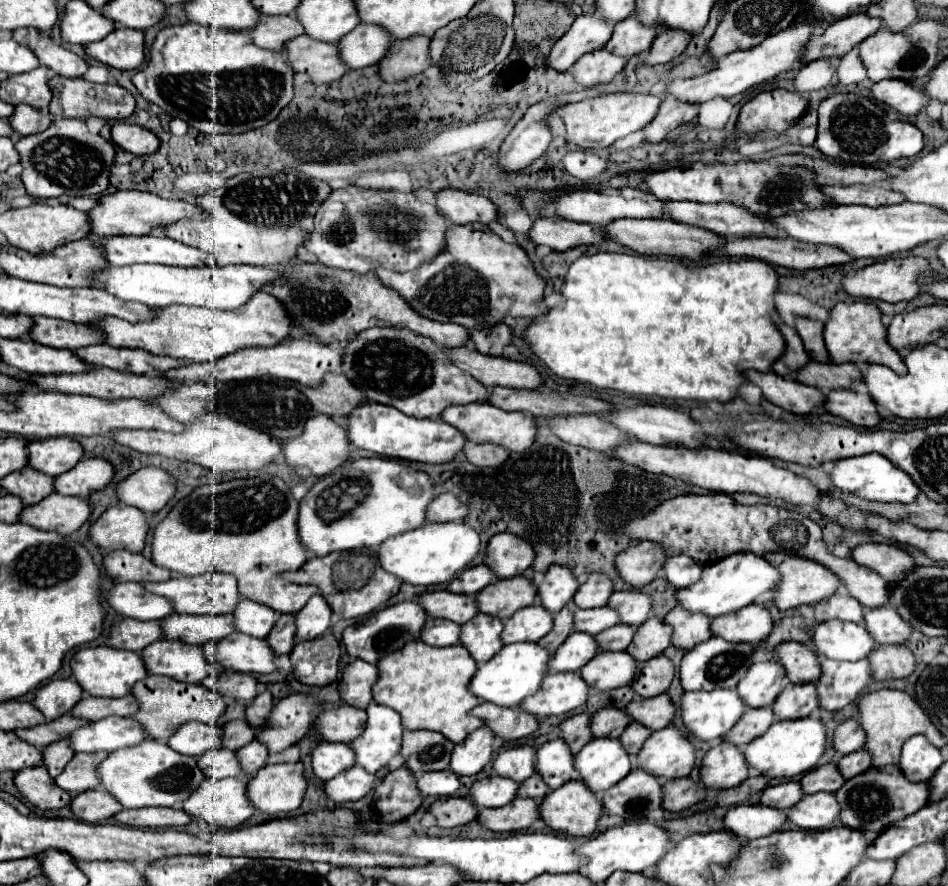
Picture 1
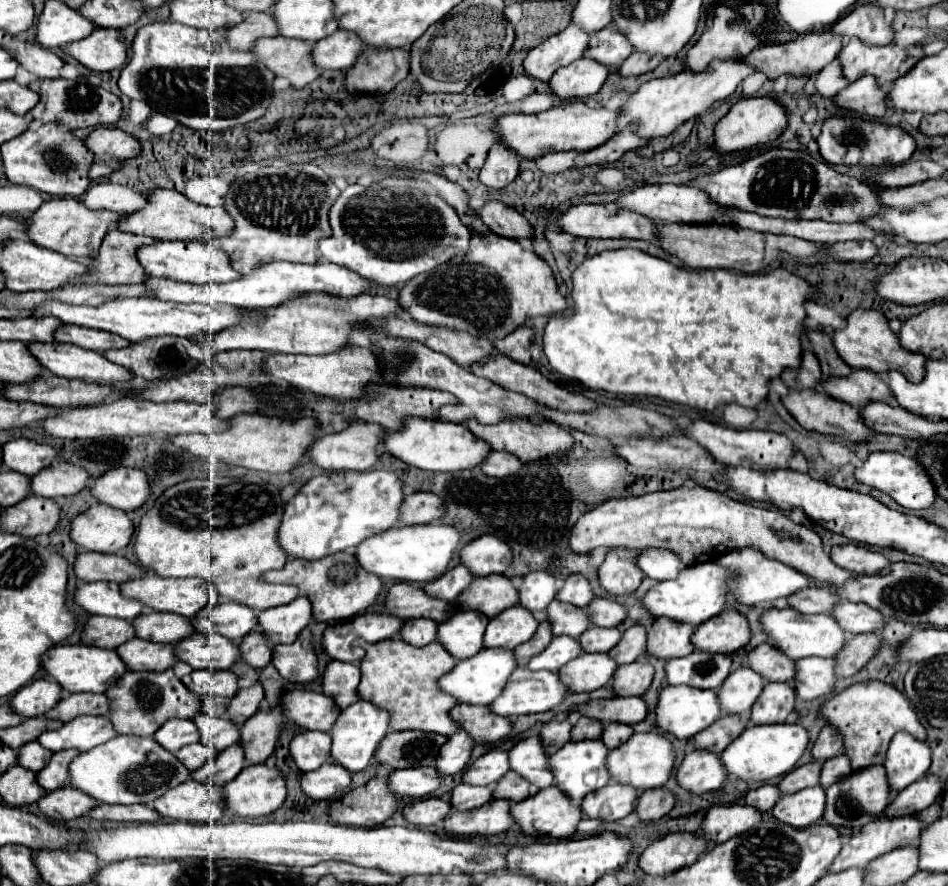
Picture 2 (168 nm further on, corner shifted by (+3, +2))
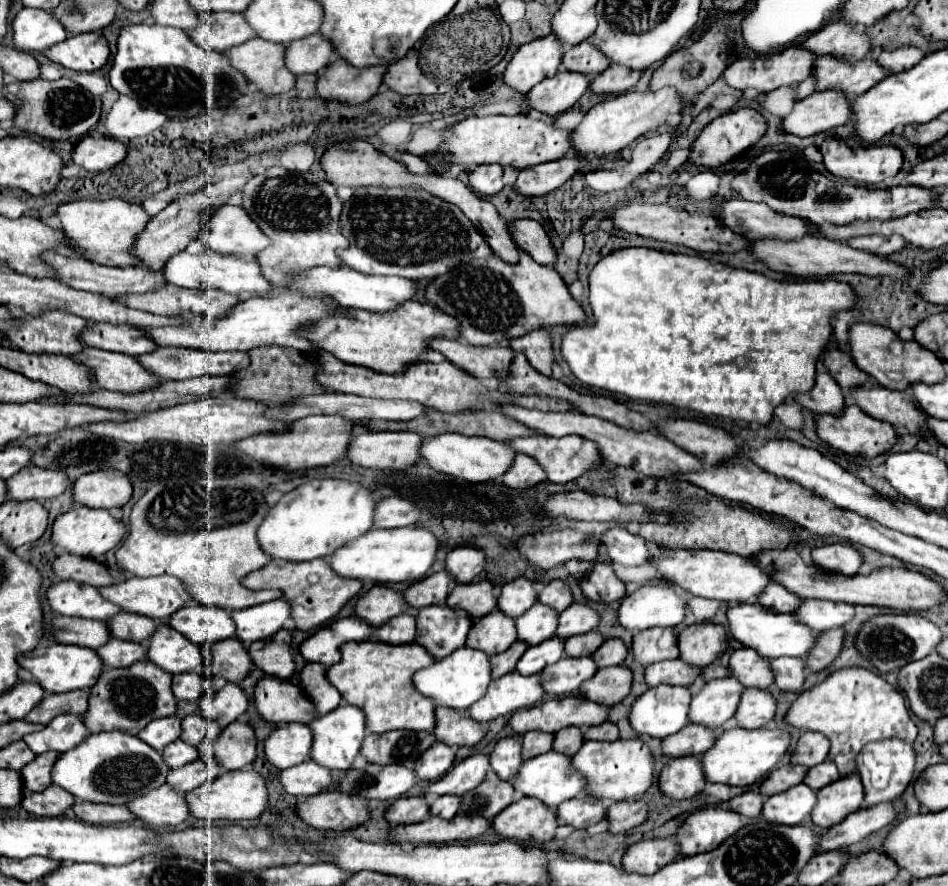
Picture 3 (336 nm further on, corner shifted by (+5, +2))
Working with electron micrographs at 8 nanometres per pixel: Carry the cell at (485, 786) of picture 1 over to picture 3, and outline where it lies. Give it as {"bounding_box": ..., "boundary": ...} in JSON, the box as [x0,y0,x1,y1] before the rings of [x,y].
{"bounding_box":[429,796,459,820],"boundary":[[[439,796],[429,806],[429,812],[431,812],[431,816],[439,816],[439,818],[449,820],[455,816],[457,808],[459,808],[459,796]]]}

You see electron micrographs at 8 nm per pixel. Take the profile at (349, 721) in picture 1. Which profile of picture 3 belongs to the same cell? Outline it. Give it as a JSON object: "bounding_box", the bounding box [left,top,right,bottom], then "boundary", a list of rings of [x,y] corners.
{"bounding_box":[255,676,317,722],"boundary":[[[265,676],[255,684],[255,708],[267,722],[303,722],[317,718],[311,700],[291,682]]]}

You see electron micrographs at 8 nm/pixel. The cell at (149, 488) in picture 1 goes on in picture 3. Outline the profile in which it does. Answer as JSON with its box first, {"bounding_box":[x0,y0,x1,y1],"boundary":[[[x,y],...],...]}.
{"bounding_box":[73,470,131,508],"boundary":[[[119,470],[89,472],[73,482],[73,502],[87,508],[121,508],[131,494],[131,482]]]}

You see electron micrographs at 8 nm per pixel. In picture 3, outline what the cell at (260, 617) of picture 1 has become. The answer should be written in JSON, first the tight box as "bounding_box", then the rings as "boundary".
{"bounding_box":[169,604,235,646],"boundary":[[[201,604],[179,608],[175,614],[171,614],[169,626],[199,646],[207,642],[219,642],[235,634],[235,622],[227,610]]]}

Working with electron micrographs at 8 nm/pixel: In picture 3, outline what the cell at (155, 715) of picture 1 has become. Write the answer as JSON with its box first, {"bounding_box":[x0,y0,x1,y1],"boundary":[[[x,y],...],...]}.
{"bounding_box":[83,660,177,734],"boundary":[[[143,660],[133,666],[119,670],[103,670],[99,682],[89,690],[89,706],[87,714],[83,714],[83,722],[89,732],[107,732],[121,730],[127,734],[137,734],[151,720],[173,716],[177,708],[177,700],[171,692],[171,674],[153,666],[153,662]]]}

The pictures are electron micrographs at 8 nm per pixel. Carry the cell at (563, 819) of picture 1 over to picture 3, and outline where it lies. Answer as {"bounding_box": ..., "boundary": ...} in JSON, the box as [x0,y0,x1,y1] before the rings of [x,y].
{"bounding_box":[491,798,557,842],"boundary":[[[519,798],[503,814],[497,814],[491,822],[493,830],[507,840],[533,840],[533,842],[549,842],[555,836],[557,814],[547,808],[543,802],[535,798]]]}

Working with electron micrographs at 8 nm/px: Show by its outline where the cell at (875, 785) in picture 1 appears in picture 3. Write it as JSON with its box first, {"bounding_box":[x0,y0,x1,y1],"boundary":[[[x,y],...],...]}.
{"bounding_box":[811,774,863,828],"boundary":[[[849,774],[817,790],[817,804],[811,810],[811,820],[819,828],[839,824],[847,814],[857,812],[863,804],[863,784],[857,774]]]}

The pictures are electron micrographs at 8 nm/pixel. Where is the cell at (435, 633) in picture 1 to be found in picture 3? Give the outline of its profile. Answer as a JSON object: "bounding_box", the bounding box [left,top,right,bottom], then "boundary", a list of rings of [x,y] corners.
{"bounding_box":[373,612,415,644],"boundary":[[[411,612],[397,614],[381,628],[377,628],[373,636],[387,644],[409,644],[415,640],[415,616]]]}

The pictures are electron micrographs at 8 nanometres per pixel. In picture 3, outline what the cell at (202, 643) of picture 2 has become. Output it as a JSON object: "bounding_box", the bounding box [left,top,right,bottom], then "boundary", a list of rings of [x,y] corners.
{"bounding_box":[147,624,203,674],"boundary":[[[169,624],[157,626],[157,630],[149,636],[147,658],[151,658],[153,664],[161,666],[169,674],[181,674],[181,672],[203,674],[201,646],[189,642]]]}

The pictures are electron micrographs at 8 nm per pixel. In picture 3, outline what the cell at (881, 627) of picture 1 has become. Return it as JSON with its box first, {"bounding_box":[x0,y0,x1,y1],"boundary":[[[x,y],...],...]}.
{"bounding_box":[795,600,853,632],"boundary":[[[803,600],[803,606],[795,610],[795,616],[805,624],[811,626],[815,632],[839,628],[841,624],[853,618],[853,606],[845,602],[829,602],[829,600]]]}

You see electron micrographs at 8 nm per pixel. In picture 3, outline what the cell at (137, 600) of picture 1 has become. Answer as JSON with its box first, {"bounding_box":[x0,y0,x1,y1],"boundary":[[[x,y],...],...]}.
{"bounding_box":[45,580,121,620],"boundary":[[[63,580],[55,582],[47,588],[45,598],[53,612],[63,616],[77,616],[77,618],[99,618],[109,620],[117,612],[121,612],[119,606],[103,600],[97,592],[97,588]]]}

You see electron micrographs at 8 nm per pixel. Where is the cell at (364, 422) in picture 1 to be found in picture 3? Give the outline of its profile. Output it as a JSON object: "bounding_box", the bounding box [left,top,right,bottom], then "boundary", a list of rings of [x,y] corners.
{"bounding_box":[421,434,515,484],"boundary":[[[441,434],[441,436],[425,438],[425,442],[421,446],[421,456],[437,472],[451,474],[451,476],[467,480],[471,484],[491,482],[491,480],[503,476],[511,468],[511,462],[515,460],[515,452],[509,450],[507,444],[491,440],[491,438],[463,436],[463,434]]]}

